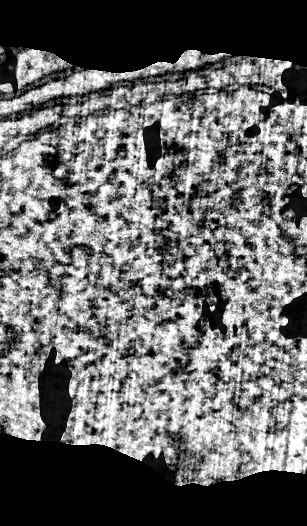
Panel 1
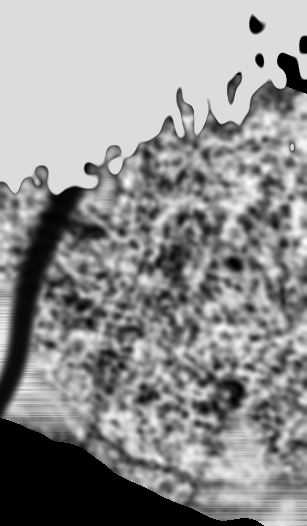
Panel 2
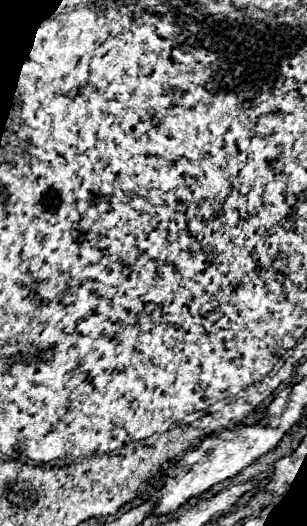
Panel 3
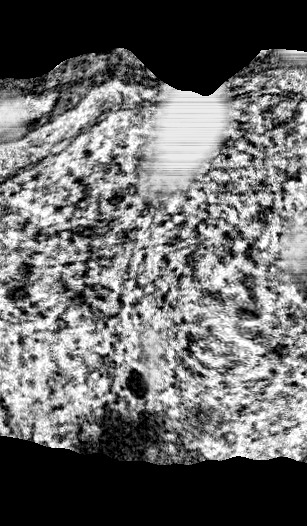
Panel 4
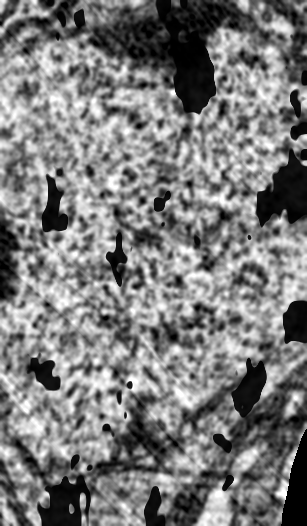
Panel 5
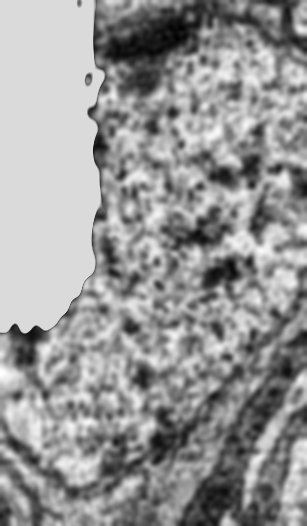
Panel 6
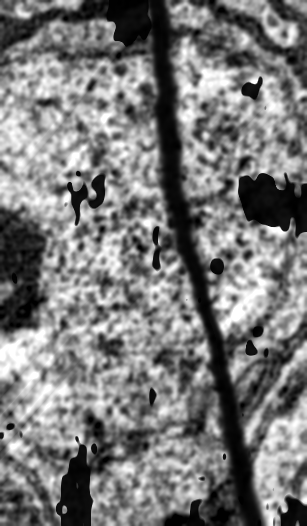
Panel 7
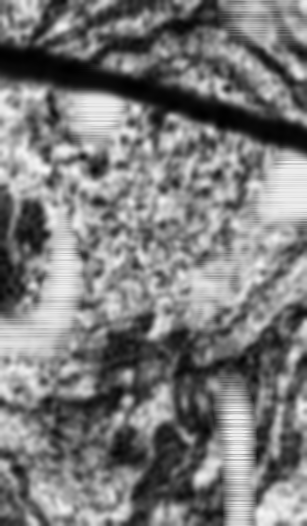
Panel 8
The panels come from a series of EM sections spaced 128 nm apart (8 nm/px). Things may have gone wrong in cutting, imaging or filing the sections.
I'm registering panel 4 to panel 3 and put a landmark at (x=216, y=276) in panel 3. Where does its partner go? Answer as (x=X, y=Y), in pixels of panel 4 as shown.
(x=189, y=198)

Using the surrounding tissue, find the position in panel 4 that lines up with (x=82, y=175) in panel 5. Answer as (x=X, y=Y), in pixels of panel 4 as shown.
(x=205, y=358)

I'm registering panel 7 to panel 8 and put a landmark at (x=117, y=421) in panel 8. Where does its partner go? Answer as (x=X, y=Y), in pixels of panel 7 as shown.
(x=119, y=423)

